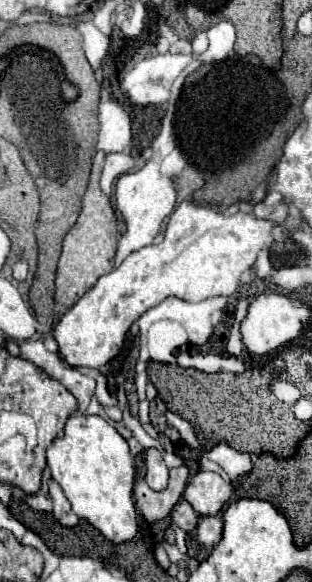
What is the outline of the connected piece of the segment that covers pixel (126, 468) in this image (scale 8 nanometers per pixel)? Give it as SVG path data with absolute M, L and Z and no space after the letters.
M72 414L66 422L64 436L54 438L48 448L48 466L78 518L88 520L114 544L128 542L136 536L138 512L132 498L136 478L134 460L126 440L102 416Z

